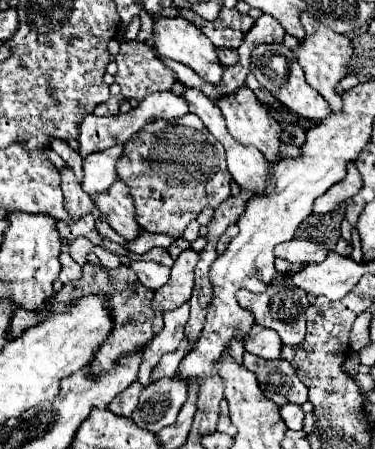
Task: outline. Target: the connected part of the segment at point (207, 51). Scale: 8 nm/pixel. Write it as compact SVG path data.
M161 16L159 20L153 22L153 48L157 50L157 54L161 54L163 58L181 62L185 66L189 66L191 70L195 70L203 80L207 82L219 82L223 68L219 64L217 58L217 48L211 44L211 40L195 26L191 24L187 18L175 16L175 18L165 18Z

